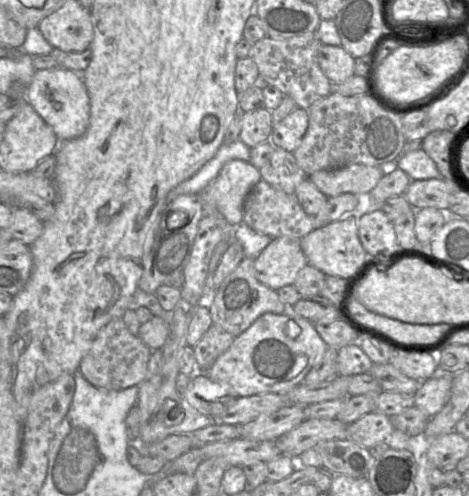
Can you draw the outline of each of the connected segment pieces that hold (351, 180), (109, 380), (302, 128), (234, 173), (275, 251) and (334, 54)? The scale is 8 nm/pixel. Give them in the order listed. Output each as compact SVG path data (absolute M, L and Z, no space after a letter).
M351 164L306 175L327 197L343 193L368 195L385 174L388 167Z
M118 317L106 324L98 333L91 349L82 358L79 370L84 378L100 389L121 390L139 385L147 377L152 350L132 334Z
M297 107L278 124L275 124L269 142L275 148L293 152L300 144L308 127L308 111Z
M232 159L208 184L217 210L231 225L243 221L243 204L249 191L261 180L259 169L250 162Z
M274 238L254 260L255 277L265 286L277 291L293 285L301 269L308 264L299 240Z
M320 44L318 64L333 85L340 85L354 75L355 58L342 46Z

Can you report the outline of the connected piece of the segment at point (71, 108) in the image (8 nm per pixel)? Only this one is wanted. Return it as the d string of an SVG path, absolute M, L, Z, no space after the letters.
M64 67L36 70L32 81L25 87L25 101L51 126L59 140L79 137L88 128L90 102L82 72Z

